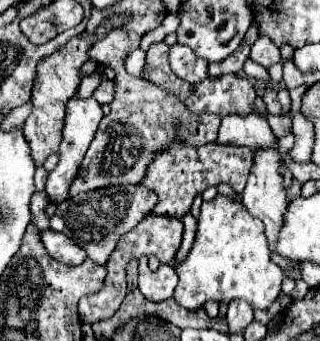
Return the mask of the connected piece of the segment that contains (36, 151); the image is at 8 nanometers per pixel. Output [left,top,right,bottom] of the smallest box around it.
[24,16,130,166]

